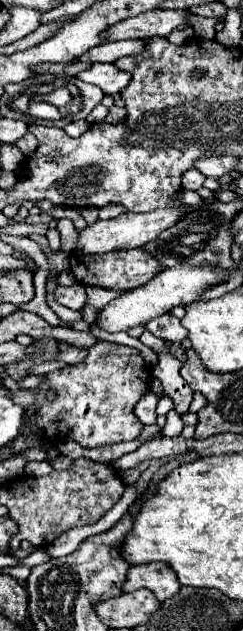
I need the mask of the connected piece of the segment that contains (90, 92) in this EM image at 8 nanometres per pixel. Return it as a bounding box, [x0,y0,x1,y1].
[75,79,103,115]

